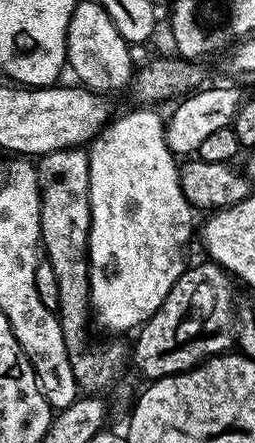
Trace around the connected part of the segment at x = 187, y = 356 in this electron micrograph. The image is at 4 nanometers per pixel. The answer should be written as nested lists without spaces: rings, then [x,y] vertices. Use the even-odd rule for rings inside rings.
[[[203,260],[200,266],[188,265],[161,308],[138,327],[135,346],[133,342],[133,366],[135,362],[147,380],[154,380],[191,370],[209,358],[228,353],[237,342],[234,285],[232,275],[210,260]]]

